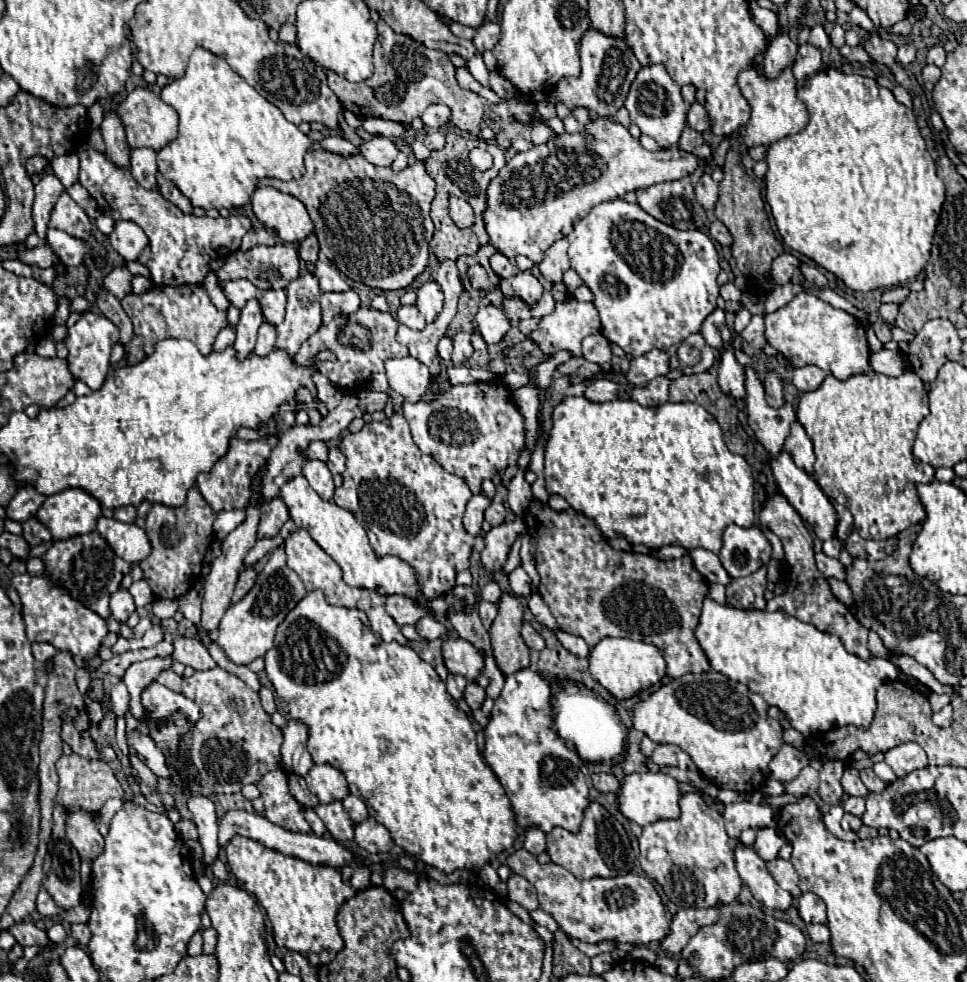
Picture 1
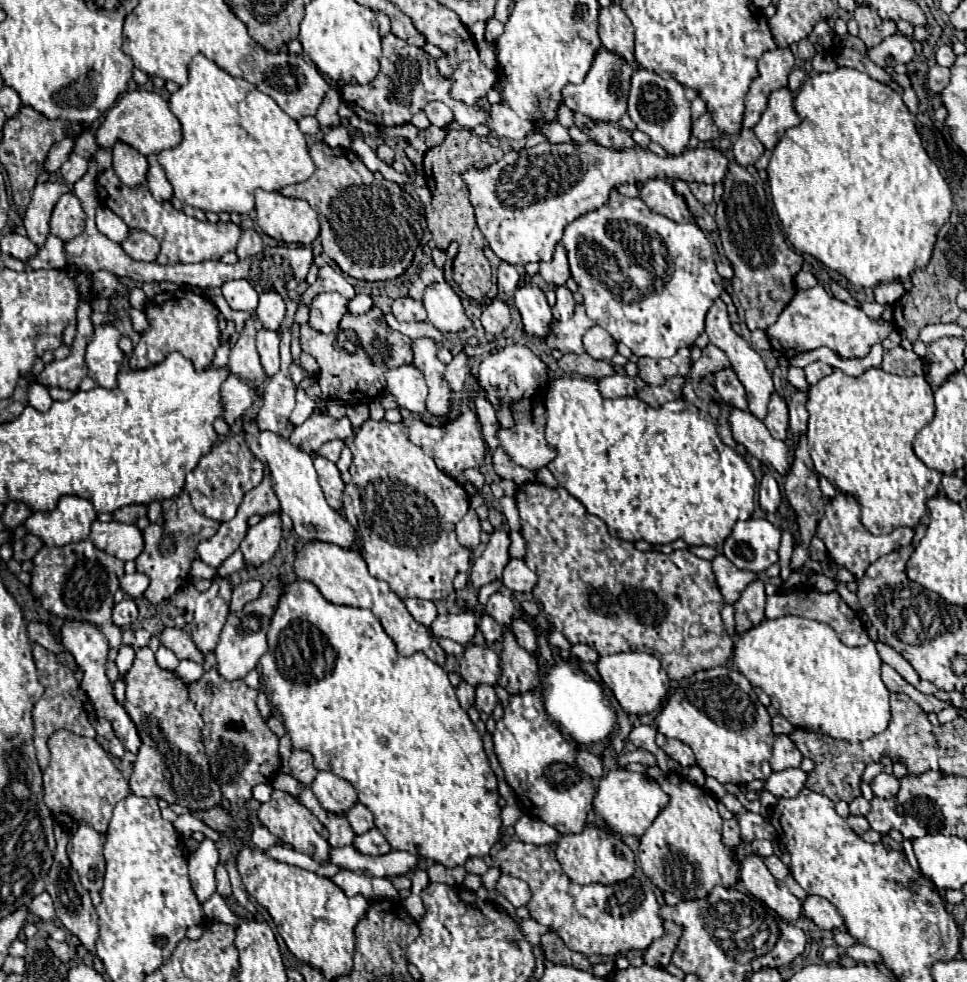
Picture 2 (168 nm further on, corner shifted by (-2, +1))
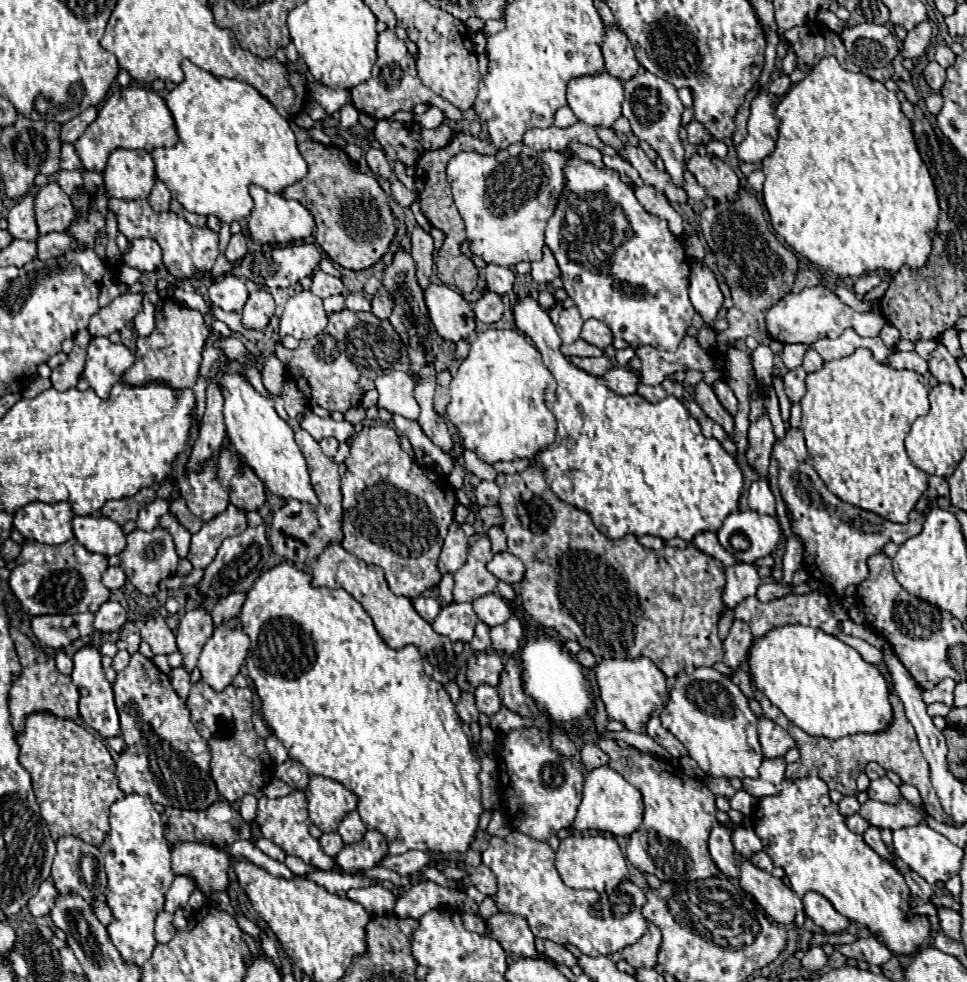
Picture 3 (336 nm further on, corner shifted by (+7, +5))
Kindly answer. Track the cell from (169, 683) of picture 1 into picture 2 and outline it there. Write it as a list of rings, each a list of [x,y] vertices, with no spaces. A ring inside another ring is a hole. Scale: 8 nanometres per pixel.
[[[148,646],[133,649],[135,660],[127,672],[125,710],[135,722],[143,740],[129,778],[133,794],[147,798],[157,796],[167,804],[181,804],[189,810],[209,810],[217,806],[221,800],[221,790],[215,780],[211,784],[211,772],[201,742],[203,720],[187,698],[187,684],[177,674],[161,670]],[[139,694],[145,704],[139,704]]]

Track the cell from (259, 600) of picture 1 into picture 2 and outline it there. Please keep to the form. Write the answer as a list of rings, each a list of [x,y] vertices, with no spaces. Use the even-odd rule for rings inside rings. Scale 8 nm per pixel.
[[[271,578],[259,598],[255,598],[253,602],[247,602],[243,606],[243,610],[239,612],[231,612],[221,636],[219,636],[219,644],[215,648],[215,656],[217,656],[217,670],[225,680],[237,680],[237,678],[245,678],[245,674],[249,670],[253,670],[259,662],[259,658],[267,652],[267,632],[269,632],[269,622],[273,618],[273,610],[277,610],[277,602],[281,600],[281,590],[283,590],[285,582],[281,578]]]

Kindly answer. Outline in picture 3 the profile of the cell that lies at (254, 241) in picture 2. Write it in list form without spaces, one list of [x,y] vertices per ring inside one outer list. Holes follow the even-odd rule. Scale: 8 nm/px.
[[[234,234],[234,236],[230,238],[228,248],[226,248],[226,258],[228,258],[228,262],[234,264],[234,262],[240,260],[244,254],[246,254],[246,238],[244,238],[244,234]]]

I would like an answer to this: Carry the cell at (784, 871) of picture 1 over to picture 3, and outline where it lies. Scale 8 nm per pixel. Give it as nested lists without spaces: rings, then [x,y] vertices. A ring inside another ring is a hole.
[[[756,852],[756,854],[752,854],[750,862],[752,862],[754,866],[758,866],[760,870],[766,870],[766,872],[772,872],[772,868],[774,868],[774,864],[772,864],[772,860],[770,860],[770,856],[768,856],[766,852]]]

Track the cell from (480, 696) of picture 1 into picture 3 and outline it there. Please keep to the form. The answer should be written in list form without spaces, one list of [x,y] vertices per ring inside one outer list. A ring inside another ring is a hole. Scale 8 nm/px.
[[[488,684],[478,686],[474,696],[476,696],[476,706],[478,706],[478,710],[484,712],[486,716],[494,716],[494,714],[502,708],[500,696],[498,696],[496,688],[492,688],[492,686],[488,686]]]

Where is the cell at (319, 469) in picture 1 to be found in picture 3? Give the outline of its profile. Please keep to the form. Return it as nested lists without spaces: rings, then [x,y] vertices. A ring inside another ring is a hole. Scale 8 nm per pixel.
[[[302,428],[296,430],[296,444],[300,446],[300,450],[306,458],[306,466],[308,466],[308,472],[310,472],[310,482],[312,482],[312,488],[318,496],[318,504],[308,506],[304,502],[286,500],[286,504],[278,512],[274,512],[274,516],[272,516],[268,540],[270,540],[272,550],[278,556],[294,562],[296,566],[310,568],[310,564],[324,552],[326,546],[342,542],[340,474],[338,474],[338,464],[320,450],[320,444],[306,430],[302,430]]]

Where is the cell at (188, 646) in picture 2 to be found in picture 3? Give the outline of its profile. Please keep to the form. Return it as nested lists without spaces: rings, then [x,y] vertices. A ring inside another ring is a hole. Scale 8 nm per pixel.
[[[162,616],[148,618],[144,628],[140,630],[140,636],[144,642],[150,644],[154,654],[172,654],[178,650],[174,632],[166,626],[166,620]]]

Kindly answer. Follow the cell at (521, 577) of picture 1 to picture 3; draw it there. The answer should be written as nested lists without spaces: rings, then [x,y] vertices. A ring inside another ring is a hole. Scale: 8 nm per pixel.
[[[510,552],[494,554],[494,558],[488,562],[488,570],[506,584],[516,584],[524,578],[524,564]]]

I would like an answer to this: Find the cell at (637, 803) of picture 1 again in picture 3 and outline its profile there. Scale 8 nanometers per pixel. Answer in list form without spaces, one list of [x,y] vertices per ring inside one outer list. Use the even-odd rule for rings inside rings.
[[[600,766],[586,776],[584,794],[582,794],[582,802],[578,806],[576,818],[574,818],[572,826],[560,830],[558,836],[564,838],[572,830],[578,830],[578,832],[600,830],[600,832],[610,832],[614,836],[630,836],[640,826],[642,814],[644,814],[642,794],[630,782],[626,782],[618,772],[614,772],[608,766]]]

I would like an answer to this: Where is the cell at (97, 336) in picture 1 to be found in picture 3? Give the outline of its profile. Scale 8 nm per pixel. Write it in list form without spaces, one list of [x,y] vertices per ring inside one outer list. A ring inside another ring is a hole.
[[[92,338],[82,378],[100,398],[108,398],[112,386],[122,380],[124,370],[134,360],[134,354],[124,344],[112,344],[108,338]]]

